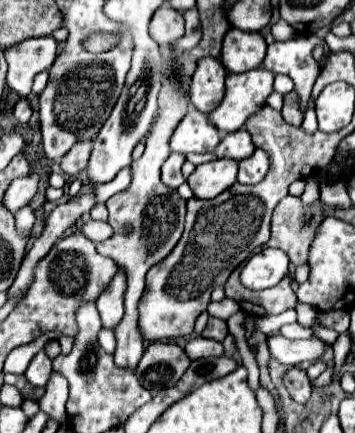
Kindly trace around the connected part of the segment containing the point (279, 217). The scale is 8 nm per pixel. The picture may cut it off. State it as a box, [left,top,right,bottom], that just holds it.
[269,195,327,267]

